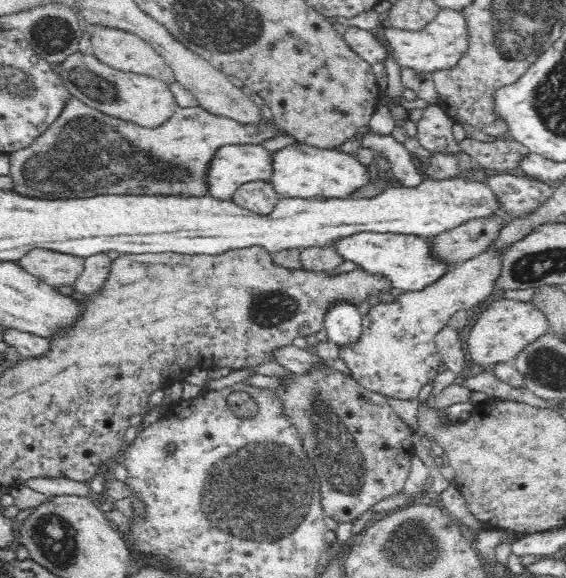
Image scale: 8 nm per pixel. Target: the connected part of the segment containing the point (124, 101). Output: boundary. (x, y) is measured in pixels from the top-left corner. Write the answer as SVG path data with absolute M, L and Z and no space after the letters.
M79 51L70 54L62 63L60 77L72 96L81 99L87 106L109 116L134 122L145 128L164 125L179 108L169 85L155 76L126 73L106 65L95 55Z

